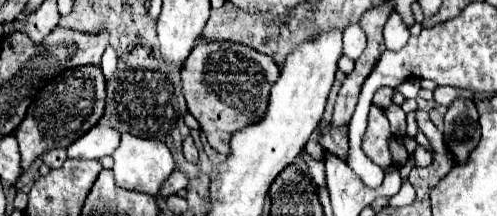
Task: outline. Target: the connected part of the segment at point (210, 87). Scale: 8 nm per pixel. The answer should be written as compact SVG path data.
M198 39L182 73L182 93L188 103L188 111L200 123L200 129L216 151L228 155L232 133L260 119L268 105L270 87L278 75L280 69L274 59L260 51L252 51L252 47Z

